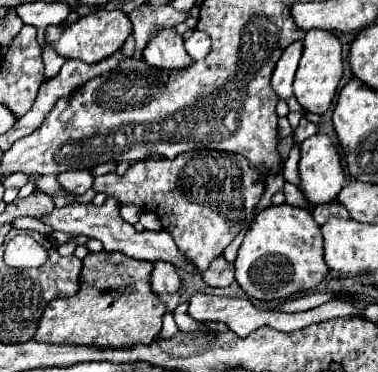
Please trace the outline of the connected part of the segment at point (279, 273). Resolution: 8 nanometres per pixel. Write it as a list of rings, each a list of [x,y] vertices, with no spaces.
[[[271,205],[257,213],[255,223],[243,237],[239,255],[235,261],[235,279],[241,289],[261,301],[277,301],[299,291],[317,287],[329,267],[323,261],[323,237],[321,229],[311,217],[309,209],[293,205]]]

